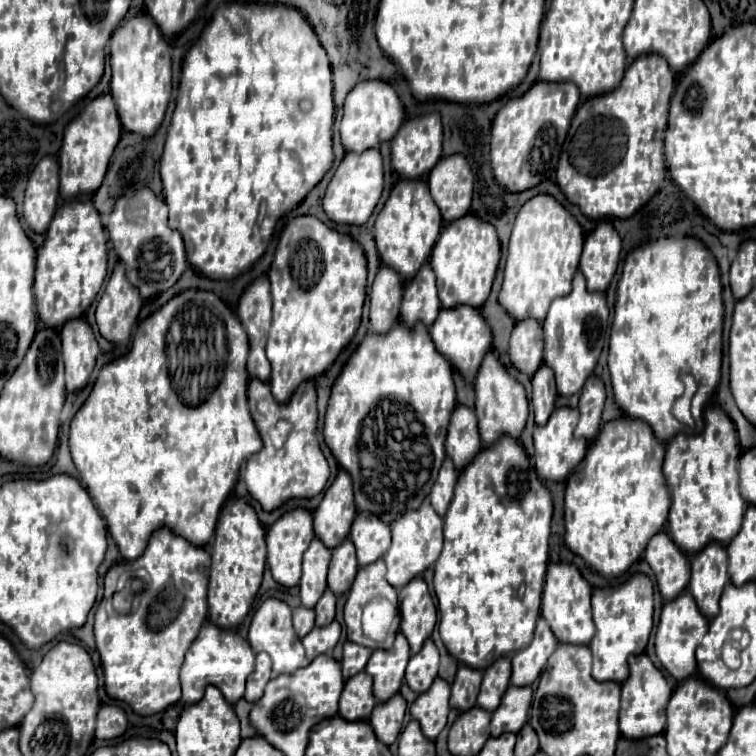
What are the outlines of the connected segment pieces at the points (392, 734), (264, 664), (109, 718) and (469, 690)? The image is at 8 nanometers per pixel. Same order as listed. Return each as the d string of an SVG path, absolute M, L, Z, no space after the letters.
M401 693L393 695L387 701L379 701L369 717L369 723L375 731L375 735L385 743L391 745L403 725L403 717L405 717L405 709L407 709L407 701L401 697Z
M259 653L255 659L255 669L247 679L247 689L245 689L245 699L249 703L261 699L263 689L267 685L267 681L271 679L271 663L269 663L269 655Z
M101 705L97 713L97 729L95 737L99 739L113 739L123 735L127 729L125 711L119 705Z
M459 665L459 671L451 685L451 705L457 707L459 711L467 711L467 709L475 707L481 677L483 677L481 669Z

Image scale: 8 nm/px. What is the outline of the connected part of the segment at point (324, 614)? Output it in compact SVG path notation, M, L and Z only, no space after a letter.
M325 589L323 597L317 601L315 613L317 613L317 625L325 625L325 623L333 621L333 617L335 617L335 595L331 589Z

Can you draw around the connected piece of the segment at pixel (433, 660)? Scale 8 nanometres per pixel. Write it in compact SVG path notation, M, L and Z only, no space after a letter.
M427 639L417 655L411 655L407 669L405 669L405 681L415 693L423 693L431 687L433 679L437 677L439 669L439 651L431 639Z

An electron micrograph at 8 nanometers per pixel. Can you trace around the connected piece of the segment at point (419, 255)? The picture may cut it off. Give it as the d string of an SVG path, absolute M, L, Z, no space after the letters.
M399 179L375 221L375 241L381 263L393 267L405 279L411 279L419 271L421 263L429 259L441 227L443 219L429 195L427 183L421 179Z

